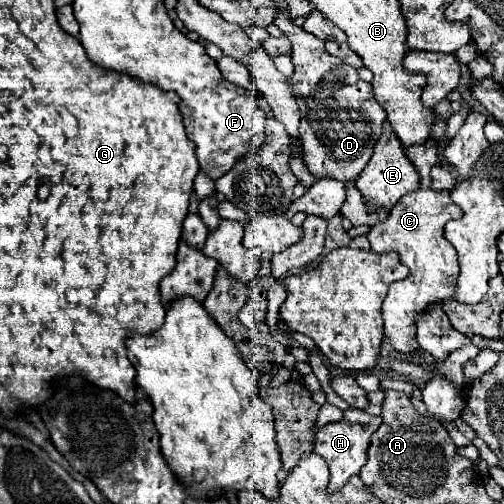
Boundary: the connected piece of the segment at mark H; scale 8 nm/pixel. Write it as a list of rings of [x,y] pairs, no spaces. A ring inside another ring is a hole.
[[[349,408],[343,412],[343,418],[339,422],[329,422],[323,428],[319,428],[319,432],[315,434],[315,452],[319,456],[323,456],[325,462],[329,464],[329,472],[331,472],[331,480],[329,480],[329,488],[327,488],[329,492],[343,488],[343,484],[353,474],[359,474],[359,470],[363,468],[363,464],[367,460],[369,438],[379,428],[379,424],[381,424],[381,416],[371,416],[363,410]]]

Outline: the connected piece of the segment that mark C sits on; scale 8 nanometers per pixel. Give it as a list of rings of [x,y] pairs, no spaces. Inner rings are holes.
[[[429,138],[425,144],[405,146],[405,156],[413,162],[421,176],[421,184],[415,192],[403,196],[387,214],[385,220],[379,220],[371,226],[367,238],[371,242],[371,250],[383,252],[399,252],[399,260],[409,268],[409,276],[405,280],[397,280],[389,286],[389,292],[383,300],[383,320],[385,320],[385,336],[389,338],[389,346],[397,352],[411,354],[419,350],[415,340],[415,314],[425,310],[431,302],[447,300],[453,296],[453,284],[459,274],[459,262],[455,248],[445,240],[443,226],[447,220],[461,218],[459,206],[451,200],[449,190],[433,190],[431,188],[431,168],[445,166],[439,154],[439,140]]]

